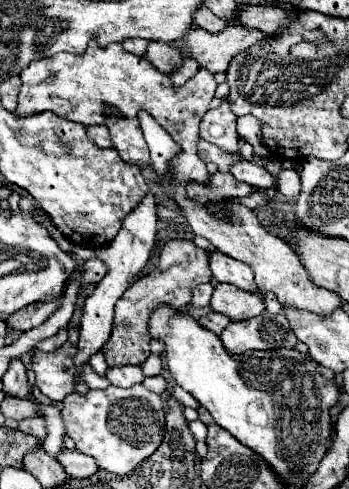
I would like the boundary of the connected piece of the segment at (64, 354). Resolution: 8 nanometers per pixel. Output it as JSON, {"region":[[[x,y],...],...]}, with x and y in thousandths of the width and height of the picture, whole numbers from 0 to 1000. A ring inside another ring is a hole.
{"region":[[[181,703],[158,720],[95,720],[89,753],[100,761],[100,789],[129,806],[146,822],[175,822],[192,806],[209,802],[209,728],[215,708]]]}

